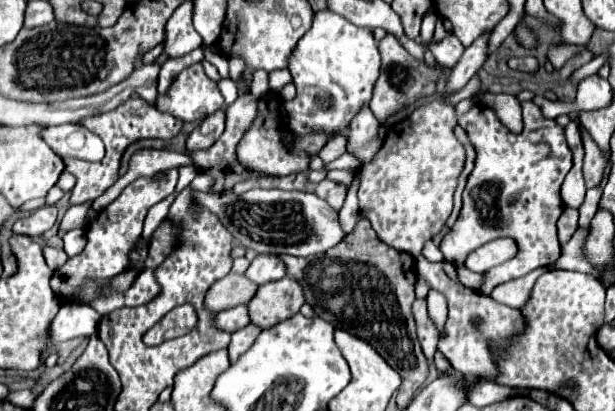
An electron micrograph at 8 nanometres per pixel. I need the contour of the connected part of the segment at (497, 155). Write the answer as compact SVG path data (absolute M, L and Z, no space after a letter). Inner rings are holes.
M521 101L521 107L525 125L519 135L511 133L487 105L473 105L459 117L459 125L465 127L475 145L477 159L463 191L461 215L439 249L445 261L461 263L471 251L497 237L511 237L518 247L518 255L498 267L498 272L494 267L485 273L477 290L485 296L501 283L525 276L537 267L553 265L561 255L555 223L565 209L559 189L572 167L572 153L555 121L545 119L535 103Z

